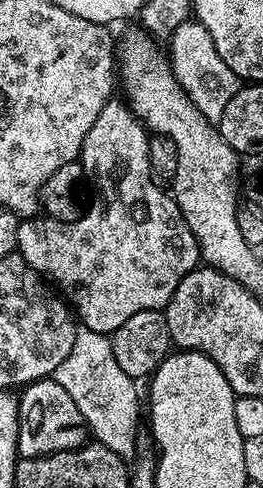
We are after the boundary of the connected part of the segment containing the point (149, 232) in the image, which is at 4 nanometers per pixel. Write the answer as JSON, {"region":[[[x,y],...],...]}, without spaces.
{"region":[[[111,98],[107,101],[104,110],[100,110],[100,115],[96,118],[96,122],[92,122],[92,130],[88,130],[88,138],[84,138],[80,163],[89,187],[90,184],[94,187],[94,193],[91,194],[90,200],[88,196],[89,204],[83,211],[81,218],[71,224],[65,224],[59,220],[49,218],[41,218],[42,220],[38,220],[39,218],[22,218],[19,219],[18,229],[16,230],[17,255],[22,256],[24,262],[28,262],[28,266],[32,266],[34,272],[49,281],[69,301],[82,328],[91,328],[97,332],[107,334],[113,334],[120,326],[124,326],[124,322],[128,322],[128,318],[132,318],[132,314],[140,314],[140,310],[165,309],[167,302],[172,298],[172,294],[176,294],[176,286],[180,286],[180,282],[193,268],[199,267],[200,264],[198,243],[192,234],[192,230],[188,230],[188,222],[184,222],[182,212],[178,209],[178,203],[175,202],[173,195],[168,194],[167,189],[165,192],[162,189],[165,187],[151,176],[150,163],[148,162],[148,142],[150,141],[148,129],[135,116],[129,104],[121,99],[118,100],[117,98]]]}

